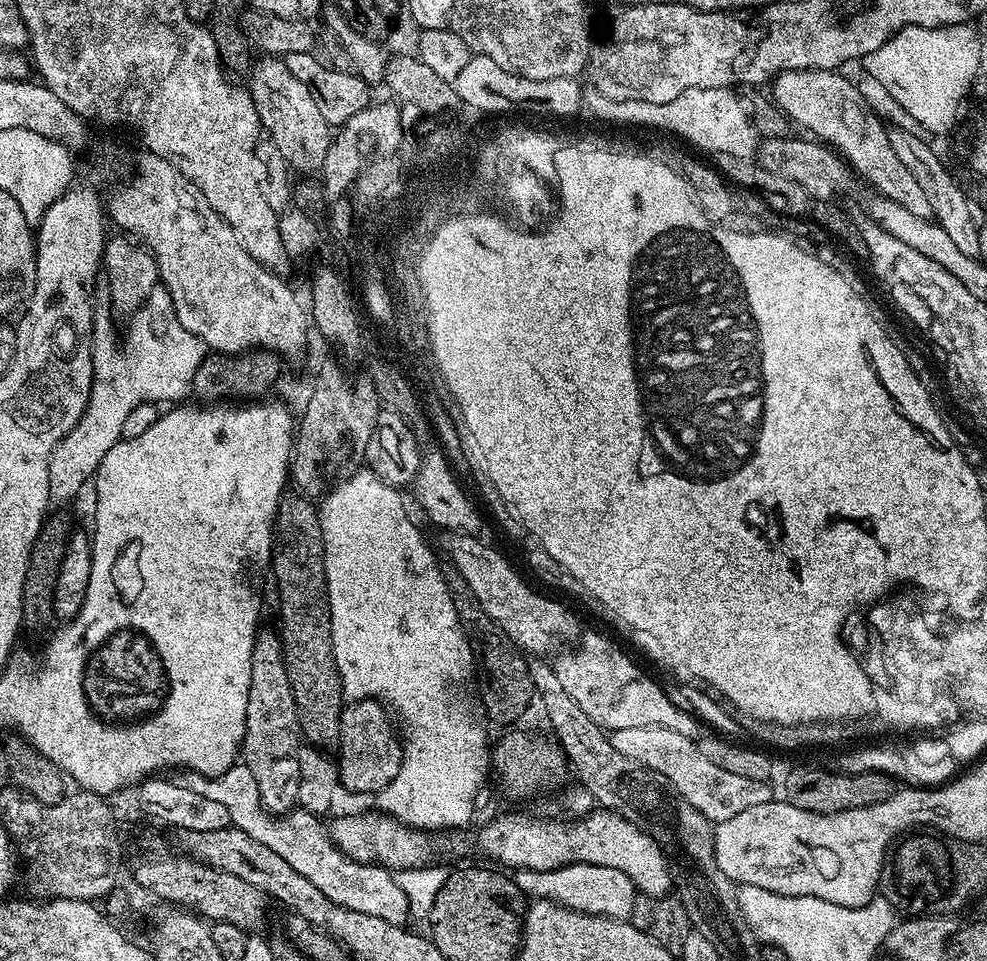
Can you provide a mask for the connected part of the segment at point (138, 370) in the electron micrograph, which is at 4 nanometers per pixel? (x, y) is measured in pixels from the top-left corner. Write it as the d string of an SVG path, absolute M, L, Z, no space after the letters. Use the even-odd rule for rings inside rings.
M162 286L153 288L147 302L131 316L122 340L132 340L132 356L136 356L136 368L132 368L132 392L140 392L146 403L185 401L182 399L193 393L194 376L208 355L207 344L197 335L190 334L178 321L173 300Z

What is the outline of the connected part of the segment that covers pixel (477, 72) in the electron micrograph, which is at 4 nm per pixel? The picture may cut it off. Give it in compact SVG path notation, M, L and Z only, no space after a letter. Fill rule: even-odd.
M473 55L472 60L466 64L462 74L458 74L460 93L464 99L471 100L473 107L486 108L513 108L516 114L528 108L533 112L539 109L542 113L560 112L564 118L575 117L578 106L586 101L586 94L580 89L580 80L577 77L547 78L535 81L532 78L520 77L518 74L502 70L491 58Z

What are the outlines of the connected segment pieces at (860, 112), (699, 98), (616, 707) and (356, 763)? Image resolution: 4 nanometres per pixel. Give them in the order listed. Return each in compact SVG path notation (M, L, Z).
M802 70L801 72L782 72L771 81L770 98L784 111L785 116L793 125L805 128L805 133L811 134L817 141L830 145L847 165L870 184L876 187L879 195L885 196L890 202L898 202L898 206L910 210L910 214L918 214L918 218L932 219L930 202L926 202L926 194L918 187L918 182L911 176L910 170L902 166L898 154L894 154L894 146L890 146L890 138L886 124L866 106L859 88L841 71L832 70Z
M691 88L674 102L648 104L645 100L609 100L596 98L596 112L605 121L621 120L624 124L649 124L652 128L665 128L677 132L684 140L692 140L696 148L711 154L734 154L747 160L758 152L758 133L752 126L752 117L745 105L735 96L732 88Z
M587 632L579 637L580 648L561 651L554 660L562 690L582 706L586 718L609 733L631 730L634 726L662 726L666 730L678 730L678 734L699 737L701 725L695 715L674 706L669 693L660 692L659 686L614 641L607 640L600 632Z
M354 700L345 703L344 712L340 715L340 742L338 745L338 767L340 770L340 782L349 792L357 794L375 794L390 786L398 774L398 770L404 761L404 750L401 737L392 729L392 720L389 709L379 700Z

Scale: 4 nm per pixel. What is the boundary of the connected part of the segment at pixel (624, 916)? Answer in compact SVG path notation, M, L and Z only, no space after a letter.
M567 864L549 872L520 870L515 873L516 884L524 891L525 897L539 900L553 900L564 908L585 912L591 916L609 916L615 920L628 920L632 907L636 905L638 893L629 876L622 870L610 866L593 864Z

